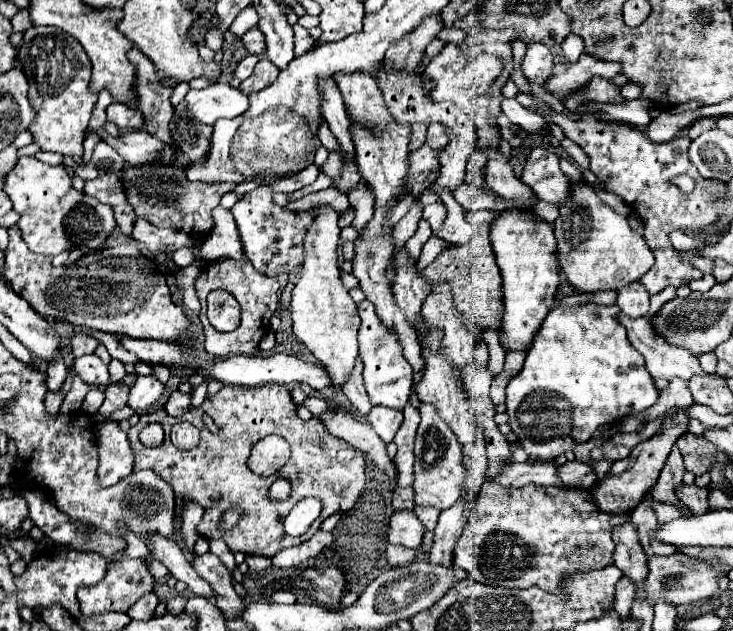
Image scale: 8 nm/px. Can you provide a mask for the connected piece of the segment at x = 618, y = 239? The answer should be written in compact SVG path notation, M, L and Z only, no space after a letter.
M574 183L572 187L572 197L568 203L560 207L560 219L554 221L556 227L556 253L558 253L558 263L562 273L566 275L568 283L574 287L574 293L596 293L604 289L618 289L622 285L630 285L638 281L652 265L654 265L654 255L646 241L634 233L628 225L628 219L624 215L618 215L612 211L608 205L604 205L598 195L592 191L590 185L578 185Z

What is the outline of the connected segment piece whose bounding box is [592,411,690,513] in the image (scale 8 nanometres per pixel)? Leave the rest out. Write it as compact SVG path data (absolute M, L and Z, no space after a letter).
M678 411L674 415L666 415L662 427L656 431L654 437L650 437L648 441L636 445L628 459L614 461L610 475L594 485L594 489L592 489L594 503L600 509L604 509L606 513L632 511L640 503L640 499L652 489L652 485L658 481L658 475L660 475L660 471L662 471L662 467L664 467L674 443L678 441L678 437L688 433L688 421L690 421L690 417L688 417L686 411Z

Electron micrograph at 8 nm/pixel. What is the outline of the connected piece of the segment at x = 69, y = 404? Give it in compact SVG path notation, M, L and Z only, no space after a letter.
M78 375L73 378L71 390L66 395L61 407L61 413L77 413L80 411L82 401L90 389L99 388L101 391L106 390L106 386L94 386L84 383Z

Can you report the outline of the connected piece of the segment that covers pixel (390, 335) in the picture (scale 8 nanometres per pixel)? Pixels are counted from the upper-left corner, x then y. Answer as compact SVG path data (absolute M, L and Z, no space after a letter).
M362 301L358 305L358 313L362 319L358 331L358 343L360 343L360 357L364 361L364 385L370 403L390 409L404 409L412 389L412 367L402 357L402 347L396 341L396 333L380 323L380 319L374 315L374 305L370 301Z

